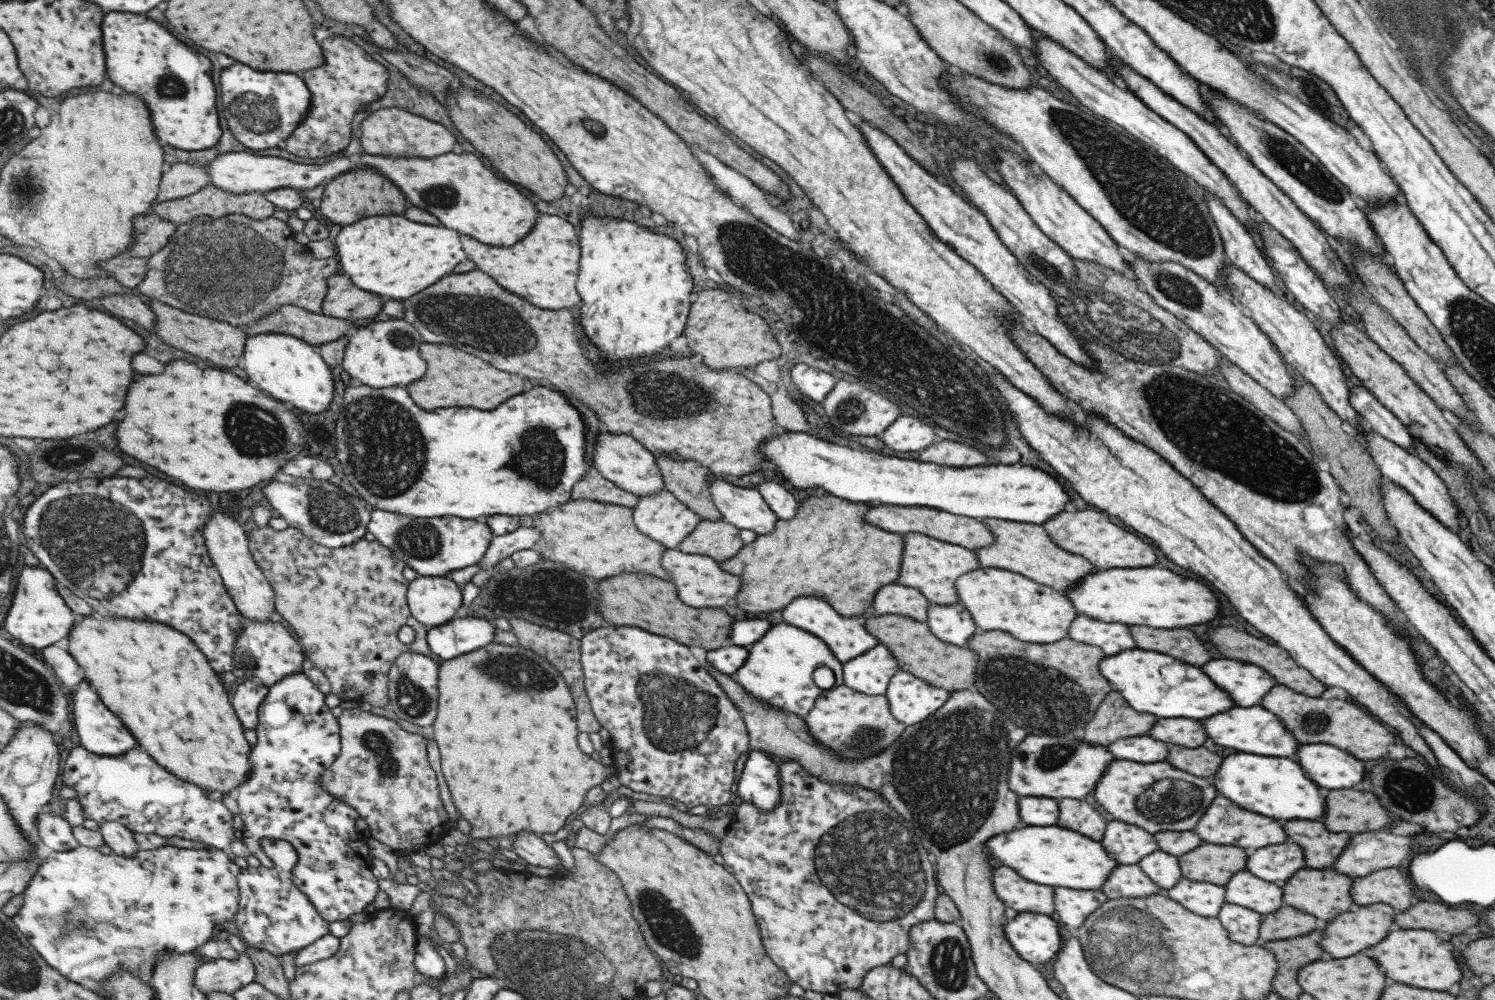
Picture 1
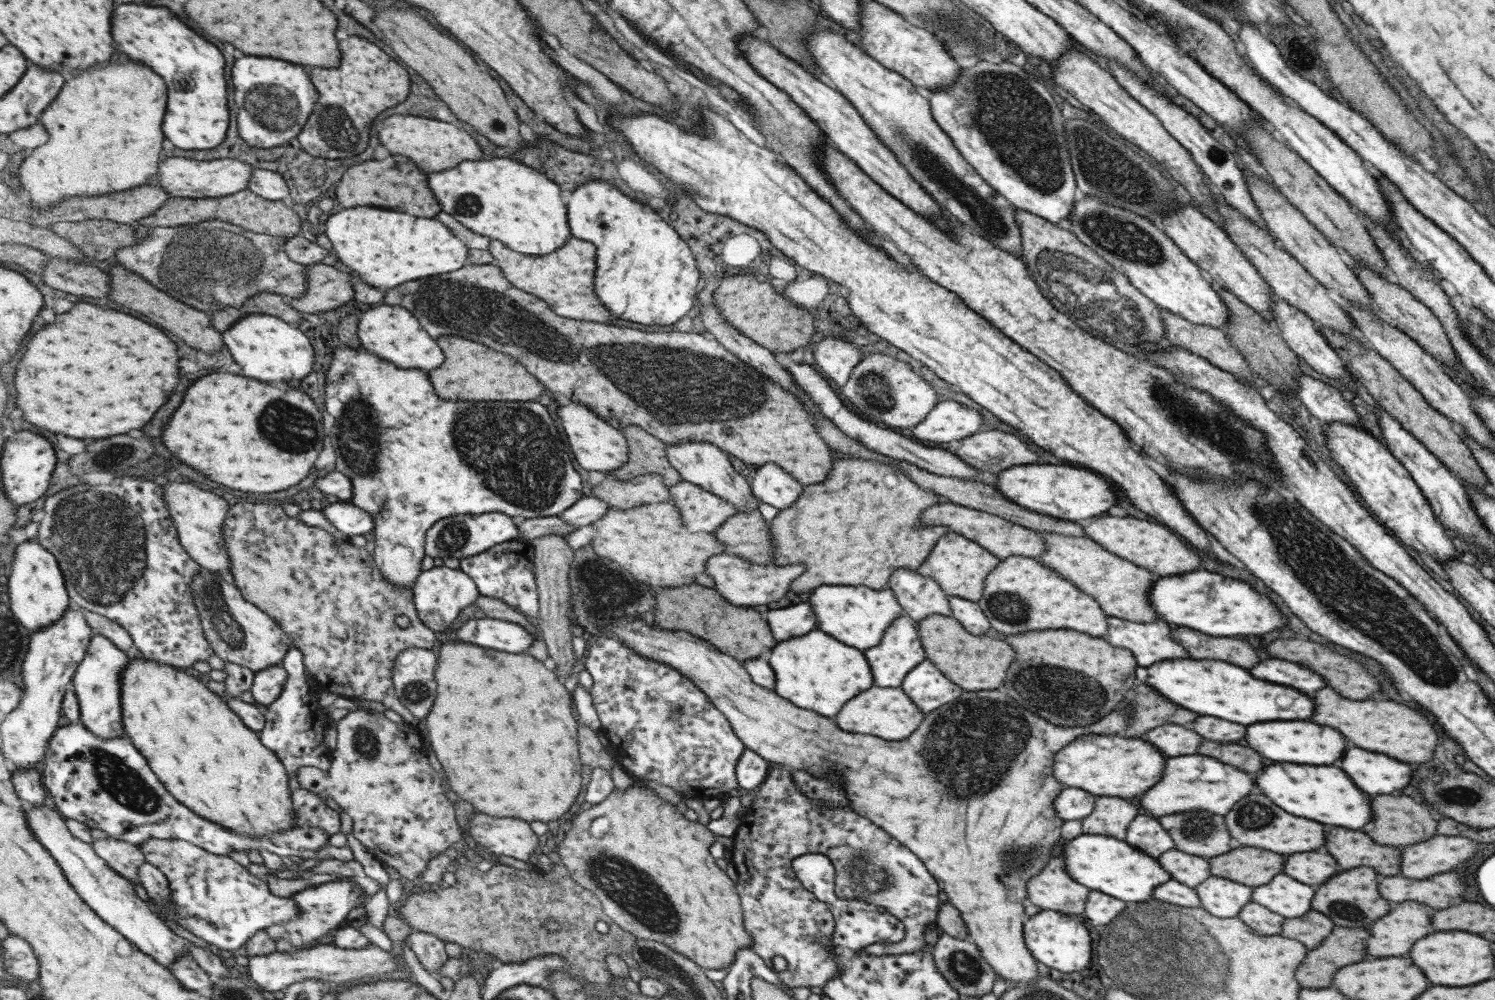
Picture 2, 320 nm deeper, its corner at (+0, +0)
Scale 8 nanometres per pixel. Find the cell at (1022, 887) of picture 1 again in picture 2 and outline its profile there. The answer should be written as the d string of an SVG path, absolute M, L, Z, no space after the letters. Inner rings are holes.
M1063 857L1051 858L1049 864L1031 876L1026 884L1026 898L1031 904L1070 915L1081 916L1089 891L1067 874Z

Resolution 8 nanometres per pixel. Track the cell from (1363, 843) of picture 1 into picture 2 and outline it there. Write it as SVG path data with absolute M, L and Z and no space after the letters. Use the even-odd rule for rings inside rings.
M1430 836L1425 842L1417 842L1411 846L1405 846L1401 850L1400 874L1402 877L1410 879L1425 879L1433 876L1435 873L1447 872L1457 868L1459 864L1465 864L1467 860L1471 860L1479 850L1479 844L1469 840L1469 838L1461 838L1461 836Z

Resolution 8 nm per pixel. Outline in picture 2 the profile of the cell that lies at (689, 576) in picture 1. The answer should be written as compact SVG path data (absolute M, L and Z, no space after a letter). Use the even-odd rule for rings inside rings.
M719 554L709 559L707 572L715 578L717 589L729 604L736 607L748 607L763 610L769 602L779 600L788 591L792 584L806 566L802 564L773 565L768 563L753 564L752 561L742 559L730 554Z

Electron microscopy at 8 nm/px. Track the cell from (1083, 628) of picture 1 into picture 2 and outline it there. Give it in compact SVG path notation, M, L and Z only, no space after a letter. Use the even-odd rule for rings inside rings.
M1113 616L1107 618L1107 636L1105 640L1111 646L1129 650L1135 658L1137 666L1151 666L1159 660L1173 658L1187 658L1187 652L1173 644L1173 638L1169 638L1169 628L1165 622L1149 622L1149 624L1137 624L1119 620Z

